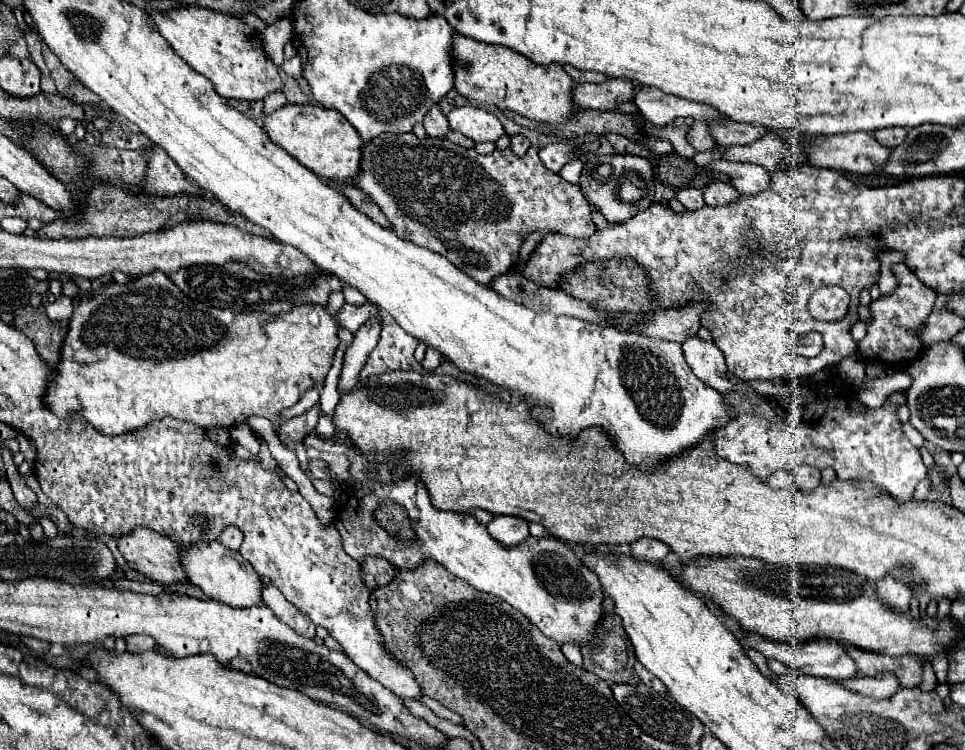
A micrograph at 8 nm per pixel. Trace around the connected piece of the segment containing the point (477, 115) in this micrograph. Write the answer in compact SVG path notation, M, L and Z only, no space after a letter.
M472 105L456 107L448 113L450 129L470 137L474 143L484 141L498 141L498 137L504 135L502 123L488 111Z

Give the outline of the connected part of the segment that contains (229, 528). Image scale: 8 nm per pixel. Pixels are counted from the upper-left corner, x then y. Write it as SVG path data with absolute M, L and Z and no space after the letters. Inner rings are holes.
M226 525L224 527L224 531L222 531L222 535L220 535L220 541L226 545L226 547L230 547L230 549L240 549L240 545L242 545L242 531L238 531L238 527L234 527L234 525Z

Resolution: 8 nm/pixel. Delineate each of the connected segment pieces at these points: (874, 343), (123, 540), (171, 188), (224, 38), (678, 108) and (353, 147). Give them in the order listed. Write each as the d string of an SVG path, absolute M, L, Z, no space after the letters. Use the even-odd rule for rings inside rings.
M892 265L894 275L900 281L900 287L890 297L880 297L878 301L872 301L872 323L868 323L868 333L862 341L858 341L858 357L870 357L880 359L884 363L890 363L892 367L902 369L906 363L914 361L922 355L924 345L918 341L918 331L922 329L924 317L933 311L937 293L930 287L924 287L920 279L912 275L912 271L906 265ZM906 271L906 275L904 275Z
M134 527L128 535L118 537L118 549L126 563L148 579L164 585L188 583L178 565L178 545L156 531Z
M154 145L148 147L148 171L142 191L168 197L170 193L198 193L198 187L186 181L178 165L158 145Z
M180 5L170 13L150 11L158 31L172 45L172 49L198 73L208 77L216 93L224 99L262 101L266 95L284 87L276 65L266 57L260 37L232 15L204 9L198 5Z
M646 85L634 87L634 103L640 109L640 113L646 115L648 121L652 121L654 125L672 123L676 117L692 117L704 123L724 117L716 109L710 109L710 105L702 105L698 101L676 97L676 95L668 95L656 87L646 87Z
M284 105L272 115L264 117L264 129L270 139L286 149L294 159L298 159L306 169L316 173L320 179L352 181L360 171L362 157L362 137L356 129L340 115L336 109L326 109L322 105Z

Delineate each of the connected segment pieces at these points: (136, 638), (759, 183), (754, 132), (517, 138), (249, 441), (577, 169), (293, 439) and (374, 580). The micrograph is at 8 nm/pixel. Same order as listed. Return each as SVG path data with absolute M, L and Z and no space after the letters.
M130 635L126 637L126 651L130 651L132 655L150 651L156 647L156 641L150 635Z
M716 161L708 165L708 169L726 173L732 177L732 185L740 191L740 197L758 193L770 185L770 173L764 167L754 163L730 163L730 161Z
M724 119L724 123L710 125L712 137L718 141L718 145L738 145L738 143L754 143L756 139L764 137L766 129L750 123L736 123L732 119Z
M514 135L514 137L510 137L510 149L516 153L516 155L524 155L526 151L528 151L528 147L530 147L530 141L524 137L524 135Z
M246 423L232 427L232 429L230 429L230 437L232 437L238 445L246 447L246 449L252 451L252 453L258 453L258 449L260 449L258 439L254 437L254 431L252 431L250 425L246 425Z
M576 159L576 161L568 163L568 165L564 165L562 171L560 171L560 175L562 175L566 181L570 181L570 183L578 183L578 181L580 181L582 167L584 167L584 163L582 163L580 159Z
M314 405L304 415L284 421L280 425L280 429L278 429L278 439L286 447L292 447L296 451L296 455L298 455L298 460L300 461L300 468L304 472L307 471L308 466L308 455L306 455L306 447L304 447L304 437L314 431L314 427L318 423L318 417L320 417L320 407Z
M366 555L362 561L360 561L360 571L362 571L362 583L368 587L368 589L378 589L378 587L384 587L388 585L394 575L396 575L396 567L380 557L380 555Z

